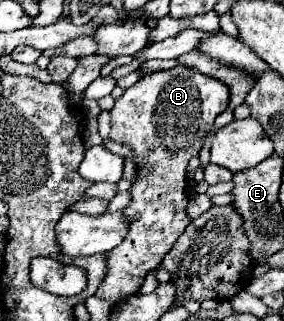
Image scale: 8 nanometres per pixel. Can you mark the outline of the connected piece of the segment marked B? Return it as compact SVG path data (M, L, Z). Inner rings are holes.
M178 65L168 71L148 73L136 85L126 89L120 99L116 99L114 107L110 109L110 127L112 127L110 139L128 145L134 151L134 161L138 163L138 179L134 179L134 185L130 189L132 201L124 209L126 217L130 219L130 231L116 249L106 253L108 273L104 277L104 283L98 287L96 297L116 303L126 295L136 295L140 291L146 273L162 263L164 255L172 249L174 241L182 235L182 231L190 223L190 217L186 215L186 205L188 205L186 165L194 155L200 153L202 143L208 131L212 129L214 119L222 111L226 111L226 107L228 107L228 87L222 81L216 81L208 75L200 75L196 69L184 65Z

